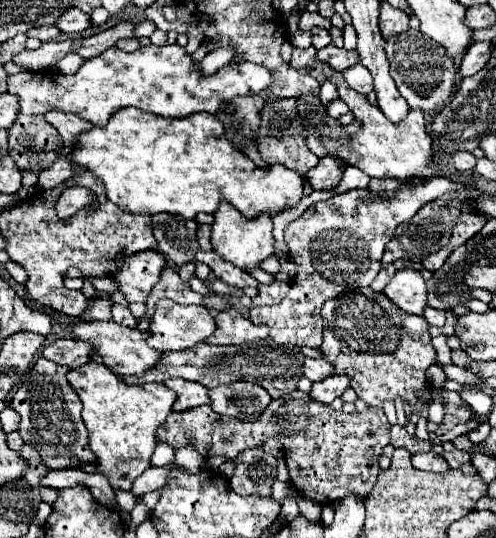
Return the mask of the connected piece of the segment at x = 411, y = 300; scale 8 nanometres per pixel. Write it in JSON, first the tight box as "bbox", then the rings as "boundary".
{"bbox":[382,269,426,315],"boundary":[[[400,269],[382,291],[398,309],[422,315],[426,307],[426,283],[416,269]]]}

